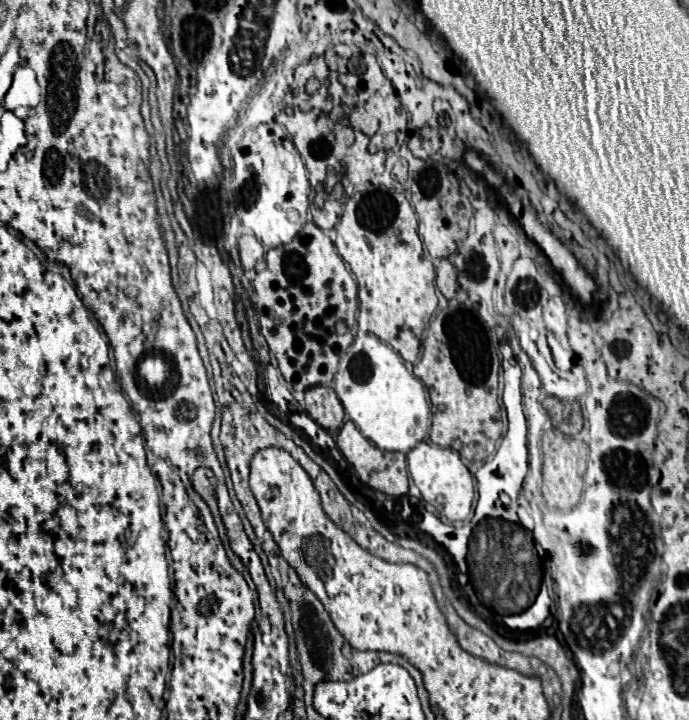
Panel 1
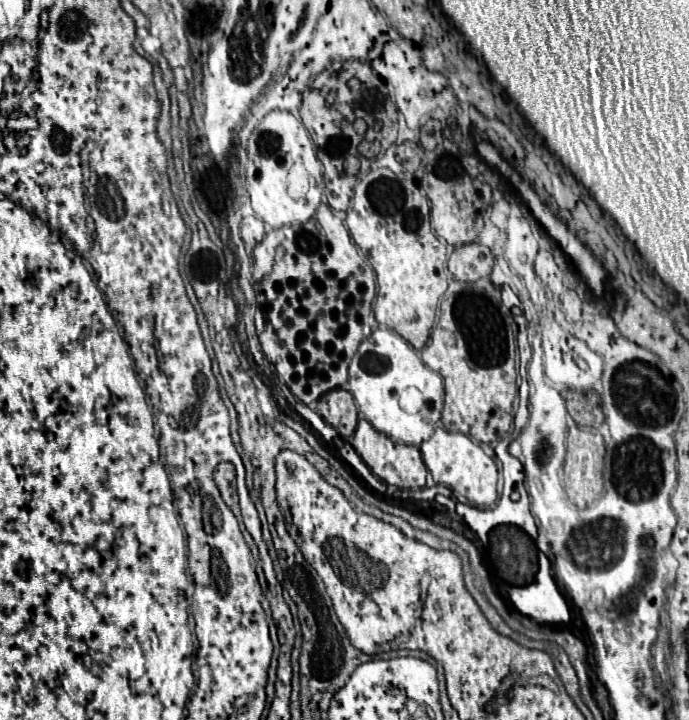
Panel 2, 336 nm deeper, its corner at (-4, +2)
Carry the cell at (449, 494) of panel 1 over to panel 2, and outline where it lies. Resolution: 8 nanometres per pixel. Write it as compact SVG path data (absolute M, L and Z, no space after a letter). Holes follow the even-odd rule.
M438 428L426 442L420 446L424 464L434 480L442 486L448 486L458 498L466 500L472 506L492 506L498 500L498 466L496 460L486 456L478 442L462 432L448 432L446 428Z

